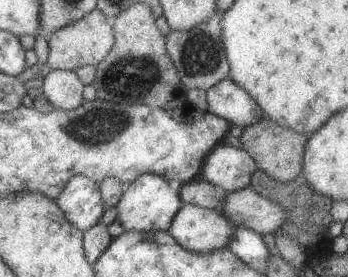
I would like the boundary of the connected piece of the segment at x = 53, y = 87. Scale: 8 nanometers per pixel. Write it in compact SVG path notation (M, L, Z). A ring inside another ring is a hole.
M51 70L41 91L56 108L72 110L85 101L83 88L83 82L73 70Z

